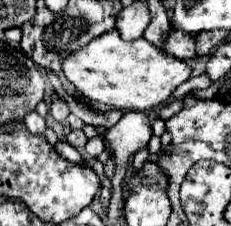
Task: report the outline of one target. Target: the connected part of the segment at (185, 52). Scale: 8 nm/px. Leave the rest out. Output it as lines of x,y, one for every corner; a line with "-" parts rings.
169,33
167,37
167,53
177,59
193,59
195,51
195,35
191,33

